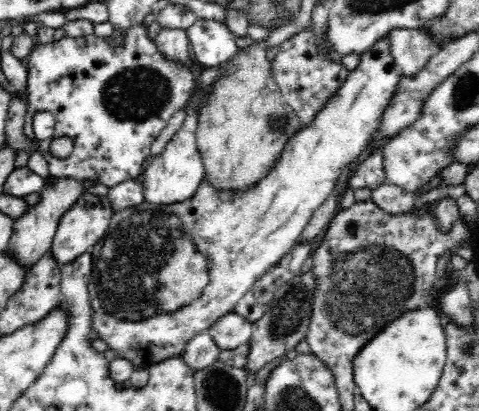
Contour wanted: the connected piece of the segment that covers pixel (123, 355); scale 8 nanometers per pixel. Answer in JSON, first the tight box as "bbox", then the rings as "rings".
{"bbox":[88,37,402,370],"rings":[[[383,37],[368,51],[360,55],[358,67],[348,74],[339,93],[324,106],[323,112],[318,114],[319,116],[313,122],[313,126],[304,126],[294,134],[294,137],[291,137],[288,145],[285,145],[280,161],[276,162],[276,168],[264,180],[261,180],[260,184],[252,191],[249,189],[247,193],[241,193],[239,196],[226,196],[225,193],[217,193],[217,189],[210,188],[209,181],[204,180],[197,192],[188,201],[175,205],[154,205],[145,201],[139,205],[137,210],[163,210],[163,212],[175,214],[181,220],[187,234],[193,236],[193,242],[197,246],[196,250],[199,250],[207,259],[209,282],[202,295],[193,300],[189,306],[146,320],[139,320],[139,322],[115,320],[113,316],[109,316],[101,306],[101,300],[97,296],[95,286],[93,288],[88,286],[90,329],[97,332],[99,339],[109,346],[109,350],[114,351],[117,359],[131,362],[134,369],[151,370],[155,364],[159,364],[162,360],[178,357],[179,353],[191,341],[191,338],[206,332],[219,318],[231,313],[241,297],[248,293],[253,284],[265,274],[265,270],[269,266],[278,264],[290,251],[291,244],[299,238],[303,228],[309,224],[309,218],[313,216],[313,212],[333,192],[339,170],[347,162],[358,163],[362,159],[363,150],[367,148],[369,138],[371,138],[369,134],[373,134],[375,129],[379,127],[381,114],[383,114],[385,106],[389,104],[389,98],[397,90],[397,84],[401,78],[402,75],[393,68],[389,39]]]}

